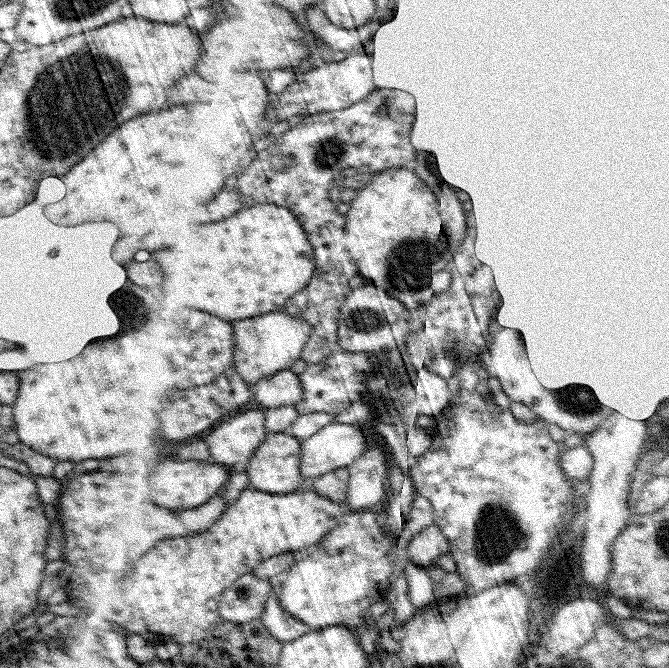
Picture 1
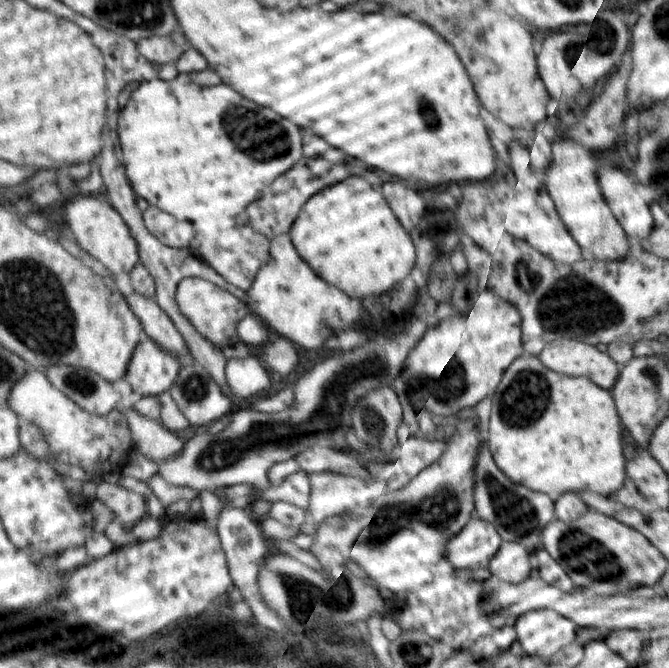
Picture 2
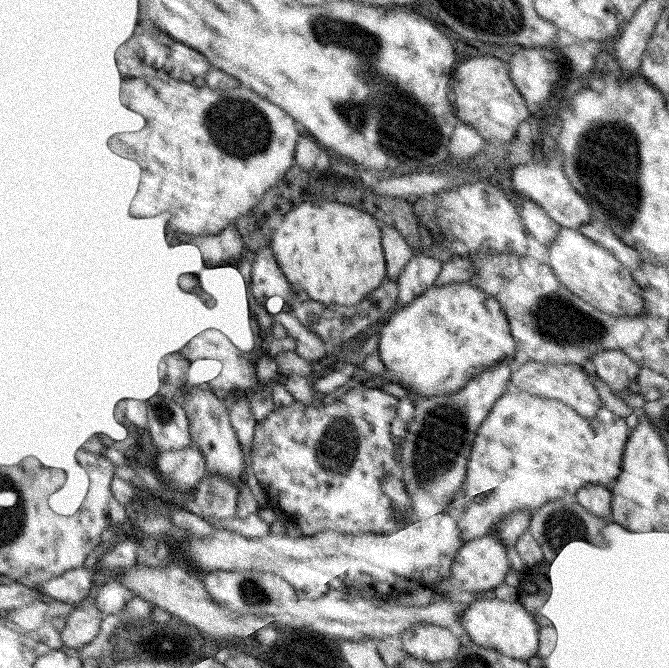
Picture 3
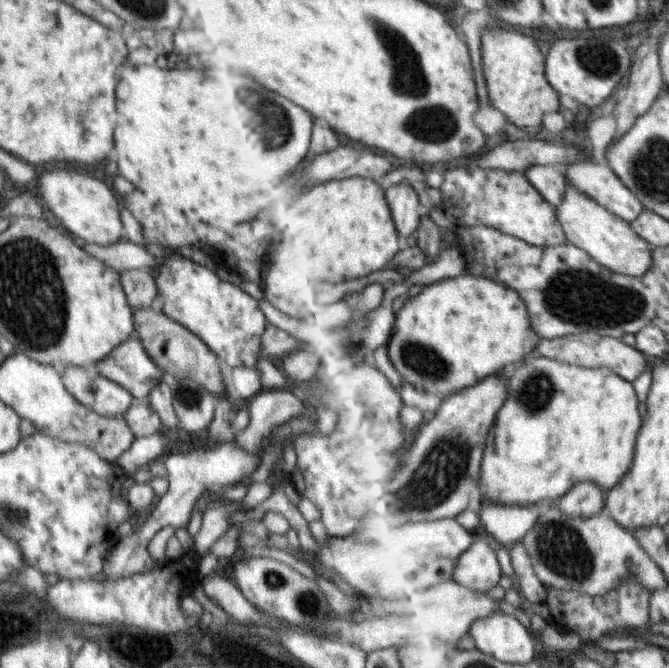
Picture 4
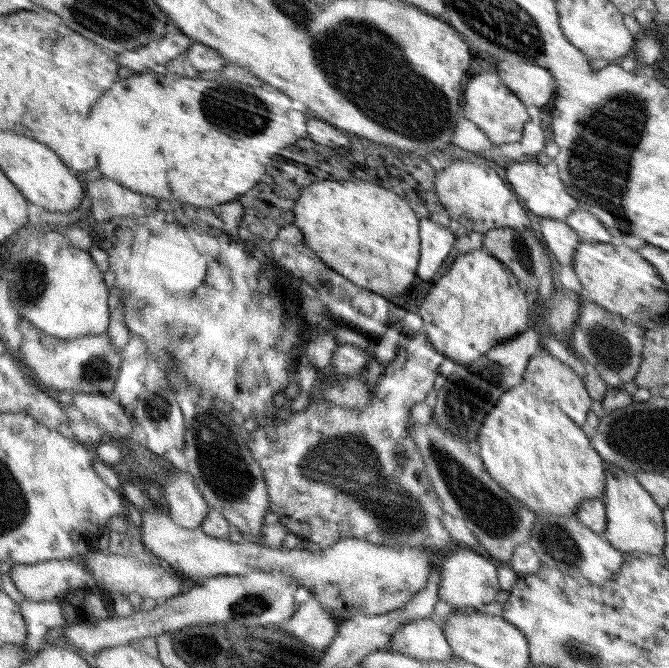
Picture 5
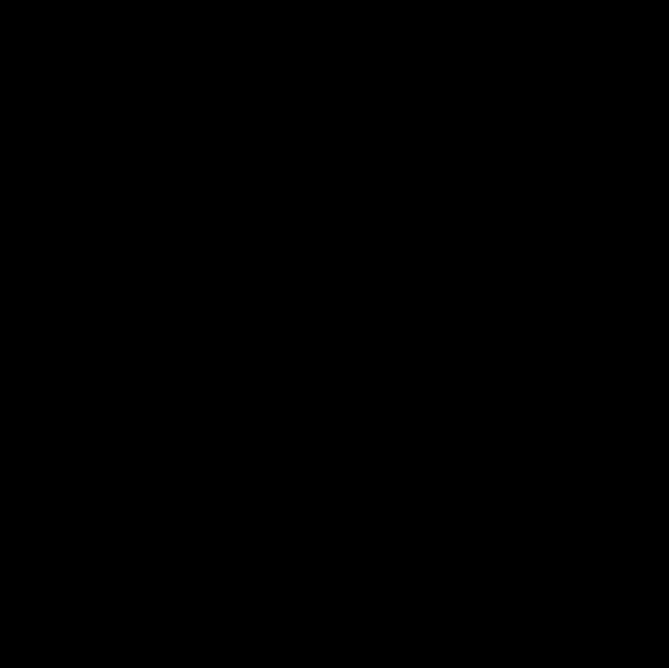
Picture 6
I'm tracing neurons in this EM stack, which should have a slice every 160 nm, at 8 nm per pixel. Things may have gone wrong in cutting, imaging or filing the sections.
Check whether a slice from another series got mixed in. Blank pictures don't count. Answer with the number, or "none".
none

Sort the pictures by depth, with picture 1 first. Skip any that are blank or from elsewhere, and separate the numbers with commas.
1, 2, 4, 3, 5

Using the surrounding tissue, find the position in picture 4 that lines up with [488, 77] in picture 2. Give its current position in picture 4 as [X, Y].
[507, 75]

